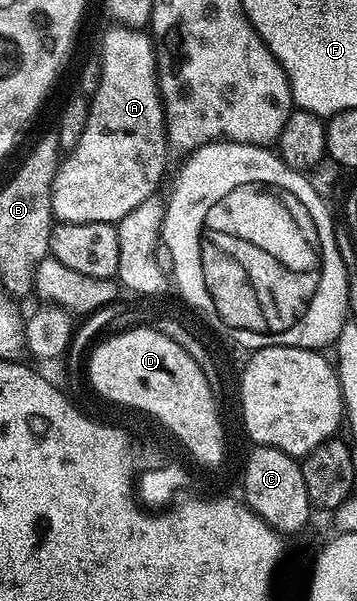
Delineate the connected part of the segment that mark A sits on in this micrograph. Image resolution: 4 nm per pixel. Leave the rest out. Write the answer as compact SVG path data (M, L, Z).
M125 27L121 31L108 35L108 43L98 47L98 61L101 64L101 83L95 95L90 98L88 107L88 119L86 128L82 136L78 136L78 144L74 144L63 155L60 166L57 168L57 174L54 176L52 184L52 217L56 222L111 222L118 224L142 200L153 197L160 186L160 181L164 178L164 169L168 166L168 154L170 147L168 144L168 131L164 129L164 103L160 100L160 87L158 85L158 75L156 73L156 47L153 39L149 37L143 29L131 29Z

